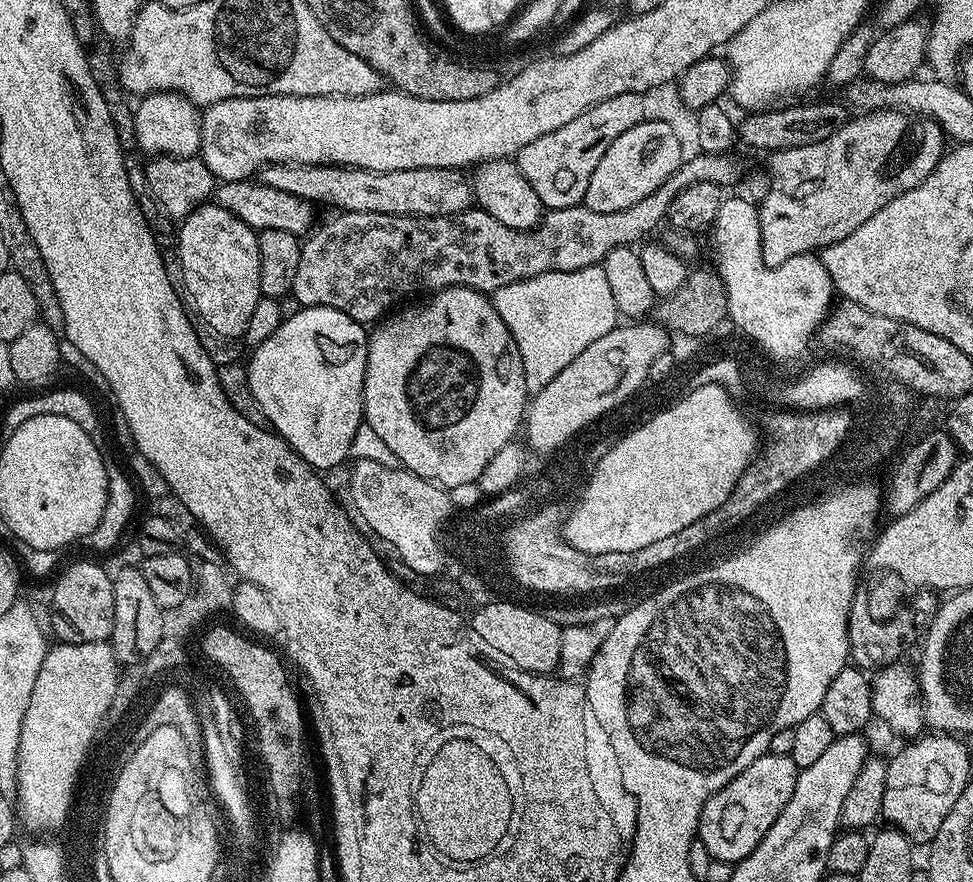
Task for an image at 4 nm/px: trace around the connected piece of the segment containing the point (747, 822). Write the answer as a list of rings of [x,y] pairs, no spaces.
[[[765,754],[754,762],[750,762],[750,766],[746,766],[746,770],[742,770],[730,783],[722,786],[720,792],[713,794],[704,803],[698,833],[698,839],[706,846],[712,859],[721,860],[733,866],[739,864],[741,860],[745,860],[758,846],[758,842],[762,842],[762,838],[766,838],[766,830],[770,830],[770,826],[774,826],[774,822],[778,818],[778,814],[782,814],[786,802],[790,802],[790,794],[794,794],[797,775],[798,769],[791,756]]]

